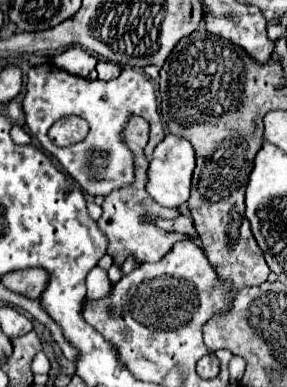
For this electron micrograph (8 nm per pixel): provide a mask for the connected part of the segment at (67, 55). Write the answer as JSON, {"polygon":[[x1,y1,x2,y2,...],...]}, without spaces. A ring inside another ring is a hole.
{"polygon":[[70,47,66,51,62,51,60,55,52,57,52,63,58,67,58,69,64,69,72,75,78,75,78,77,88,77,88,73,96,67,98,59,94,55,90,55,88,51,80,49,80,47]]}

